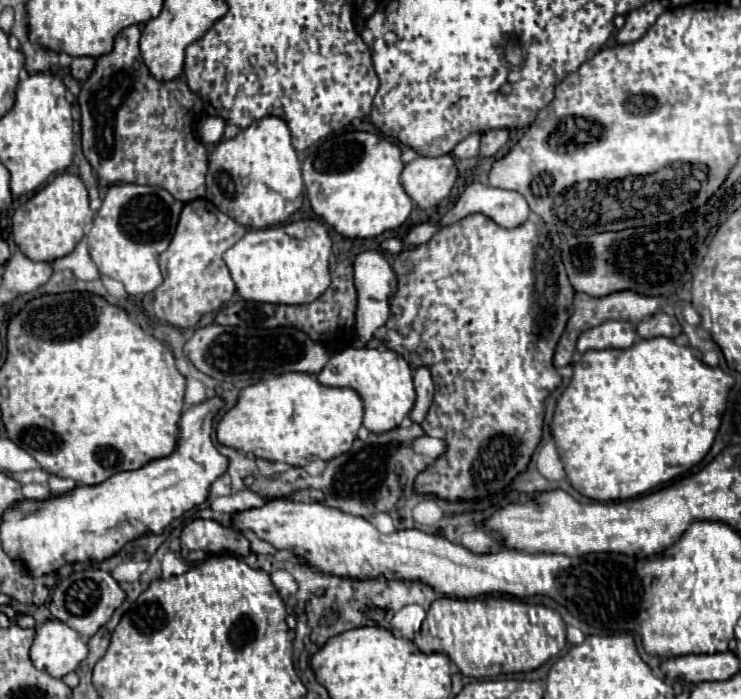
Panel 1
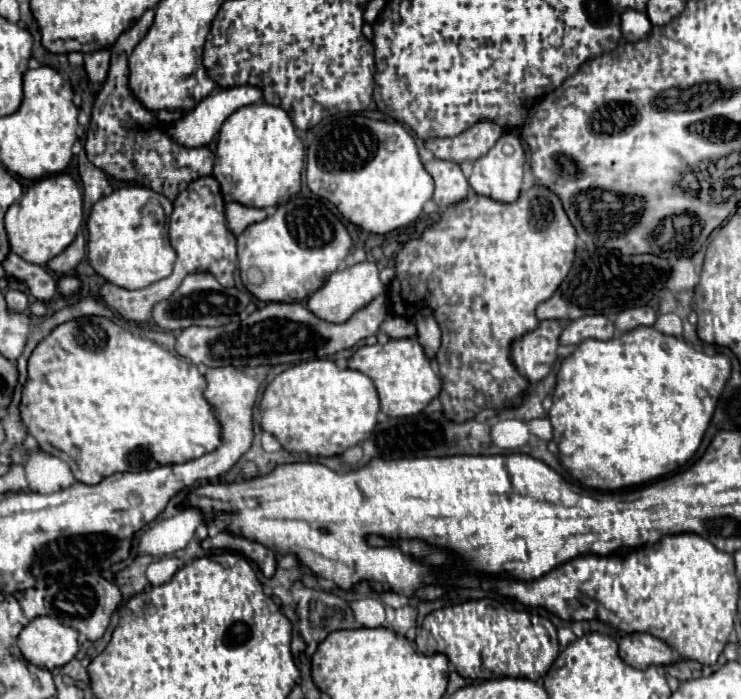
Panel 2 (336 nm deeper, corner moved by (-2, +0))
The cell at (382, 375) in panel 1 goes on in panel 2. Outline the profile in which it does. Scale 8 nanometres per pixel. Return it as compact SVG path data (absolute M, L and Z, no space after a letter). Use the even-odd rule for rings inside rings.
M402 338L390 340L388 344L362 346L350 358L348 368L372 378L380 396L380 410L390 418L414 416L422 412L424 406L428 406L440 392L440 378L436 376L432 362L426 358L416 338Z

